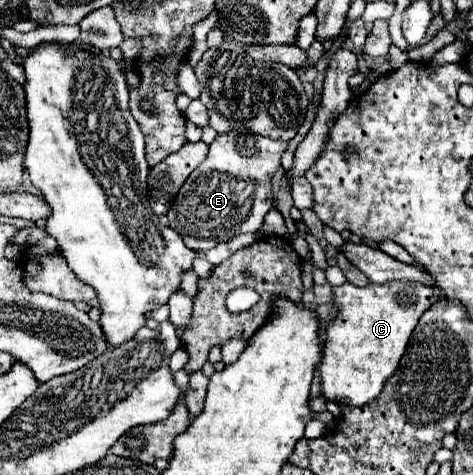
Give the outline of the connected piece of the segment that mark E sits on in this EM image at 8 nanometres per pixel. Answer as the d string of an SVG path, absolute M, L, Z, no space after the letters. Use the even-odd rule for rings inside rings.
M254 133L216 135L206 161L184 181L166 213L170 227L176 229L184 243L192 247L192 251L198 251L198 255L204 255L218 243L230 241L240 233L258 231L264 215L272 209L268 199L272 175L280 167L280 157L286 147L286 141L266 139Z

